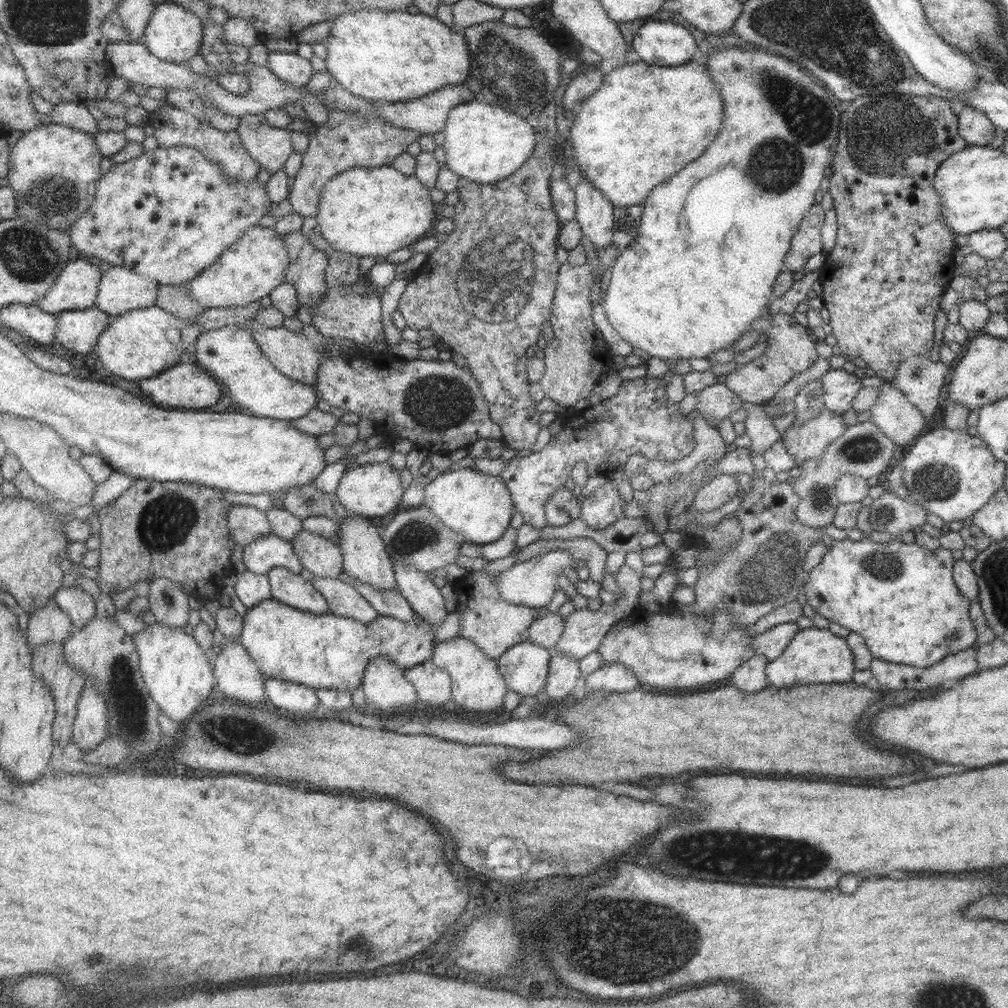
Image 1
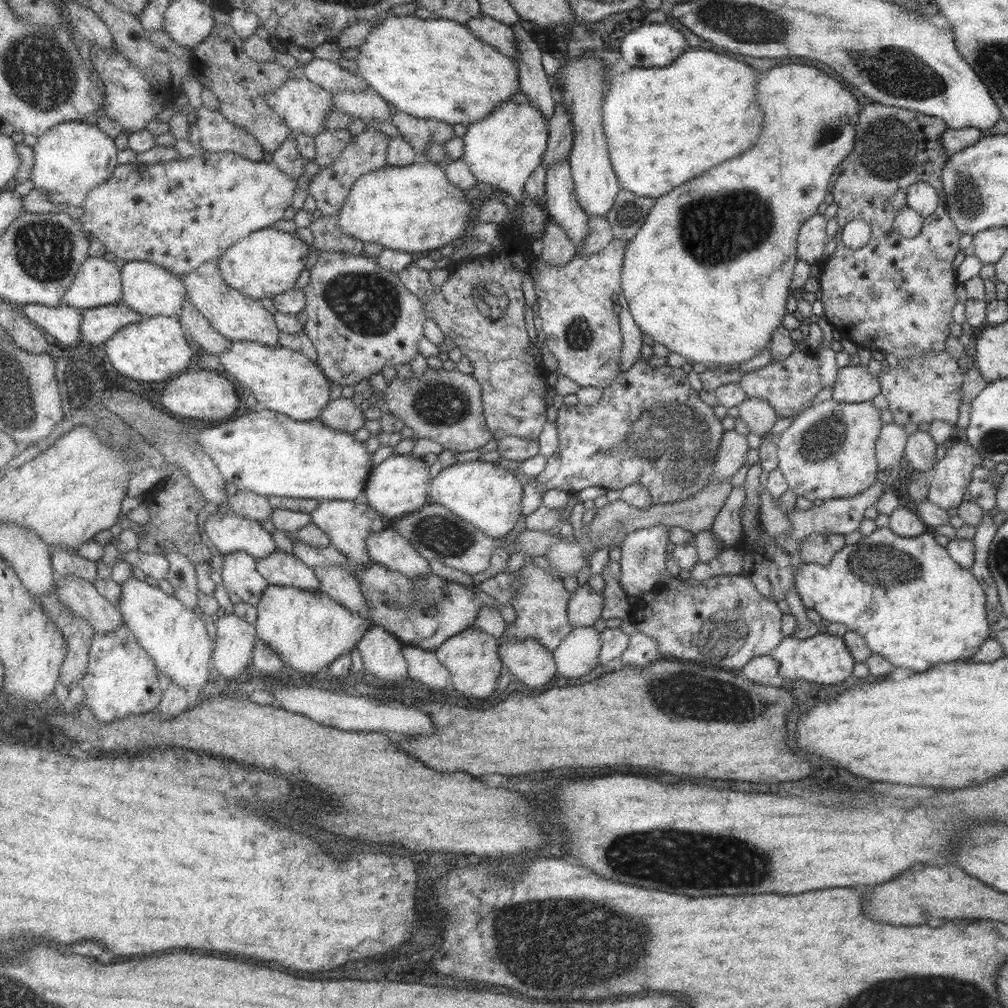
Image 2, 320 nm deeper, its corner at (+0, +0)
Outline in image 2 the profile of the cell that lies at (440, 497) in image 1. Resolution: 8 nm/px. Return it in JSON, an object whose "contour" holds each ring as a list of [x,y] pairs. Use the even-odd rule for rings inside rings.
{"contour":[[[476,460],[455,462],[429,480],[429,502],[444,506],[484,535],[497,539],[509,532],[522,514],[522,484],[515,472]]]}

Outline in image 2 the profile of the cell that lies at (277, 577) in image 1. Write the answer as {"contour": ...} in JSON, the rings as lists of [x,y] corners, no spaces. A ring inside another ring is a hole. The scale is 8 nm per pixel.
{"contour":[[[277,549],[267,556],[254,559],[256,571],[269,585],[295,587],[299,590],[318,590],[316,574],[295,555]]]}

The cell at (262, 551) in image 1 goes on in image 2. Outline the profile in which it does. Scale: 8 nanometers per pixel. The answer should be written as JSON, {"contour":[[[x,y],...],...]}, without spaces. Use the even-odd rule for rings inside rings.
{"contour":[[[214,509],[203,524],[204,534],[222,556],[243,551],[255,559],[263,558],[276,547],[271,534],[257,521],[232,514],[224,509]]]}

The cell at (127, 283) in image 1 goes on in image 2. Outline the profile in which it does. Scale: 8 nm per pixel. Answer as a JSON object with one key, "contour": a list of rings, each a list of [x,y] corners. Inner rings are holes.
{"contour":[[[129,261],[122,267],[124,288],[123,303],[127,303],[135,312],[147,316],[169,316],[179,318],[182,313],[182,303],[187,299],[185,283],[181,276],[155,262]]]}

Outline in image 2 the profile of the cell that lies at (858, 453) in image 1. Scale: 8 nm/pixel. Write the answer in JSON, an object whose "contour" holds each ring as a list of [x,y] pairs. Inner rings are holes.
{"contour":[[[884,423],[879,429],[875,441],[875,458],[877,459],[878,468],[882,469],[880,473],[886,473],[889,469],[899,466],[899,459],[904,454],[904,448],[906,445],[908,434],[903,430],[902,426],[897,426],[895,423]]]}

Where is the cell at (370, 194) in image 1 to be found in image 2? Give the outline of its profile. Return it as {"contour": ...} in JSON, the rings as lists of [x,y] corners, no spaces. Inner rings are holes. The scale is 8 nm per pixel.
{"contour":[[[416,161],[414,163],[401,166],[383,165],[380,169],[372,170],[372,172],[363,174],[363,177],[357,178],[357,181],[353,183],[353,187],[351,187],[349,195],[346,197],[343,206],[339,209],[339,212],[336,215],[340,229],[345,234],[348,234],[349,237],[358,238],[361,242],[373,242],[389,250],[399,250],[401,252],[409,252],[411,254],[440,250],[442,247],[451,246],[451,242],[459,240],[459,238],[465,234],[465,228],[471,224],[471,220],[473,220],[475,216],[473,215],[473,208],[471,208],[469,200],[465,198],[465,194],[463,194],[457,186],[453,186],[447,182],[445,172],[443,171],[443,166],[440,166],[439,164],[436,165],[435,163],[430,163],[428,161]]]}

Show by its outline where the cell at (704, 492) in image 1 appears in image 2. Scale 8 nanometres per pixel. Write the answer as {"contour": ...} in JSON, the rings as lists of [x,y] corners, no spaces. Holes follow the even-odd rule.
{"contour":[[[652,526],[640,528],[625,534],[620,548],[620,577],[619,586],[625,596],[639,598],[644,593],[649,593],[656,582],[662,581],[665,570],[666,552],[670,549],[667,540],[667,526]]]}

